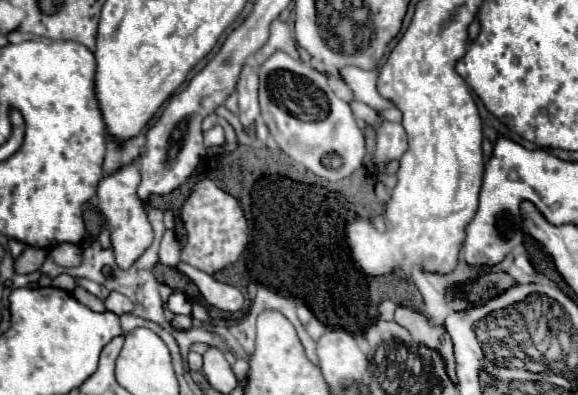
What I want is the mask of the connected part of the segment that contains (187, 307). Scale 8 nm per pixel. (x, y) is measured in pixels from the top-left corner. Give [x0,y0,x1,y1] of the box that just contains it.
[166,290,192,314]

